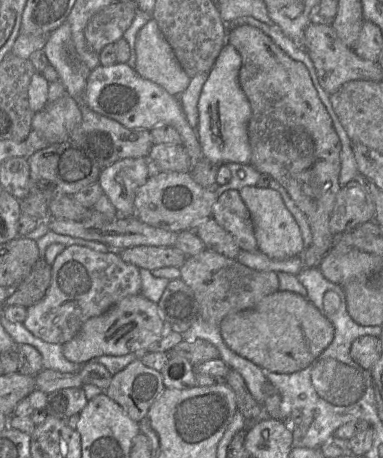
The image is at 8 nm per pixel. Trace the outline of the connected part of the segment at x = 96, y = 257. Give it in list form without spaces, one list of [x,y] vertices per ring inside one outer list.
[[[70,245],[59,253],[52,267],[45,297],[27,308],[24,326],[37,338],[65,344],[90,318],[105,313],[121,299],[141,293],[139,268],[123,261],[118,252],[97,252],[85,246]]]

